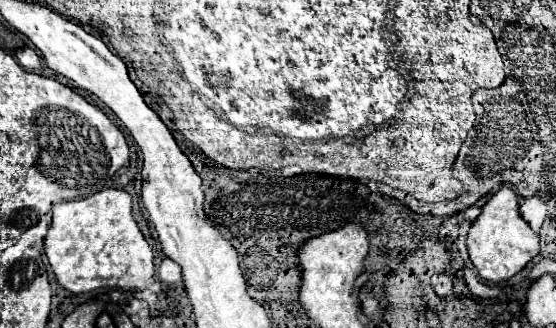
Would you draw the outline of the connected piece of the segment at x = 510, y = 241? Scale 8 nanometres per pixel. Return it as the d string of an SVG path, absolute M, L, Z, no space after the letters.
M502 187L482 207L480 217L472 223L468 233L468 253L484 281L500 283L522 271L538 253L540 239L518 213L518 195L510 187Z

